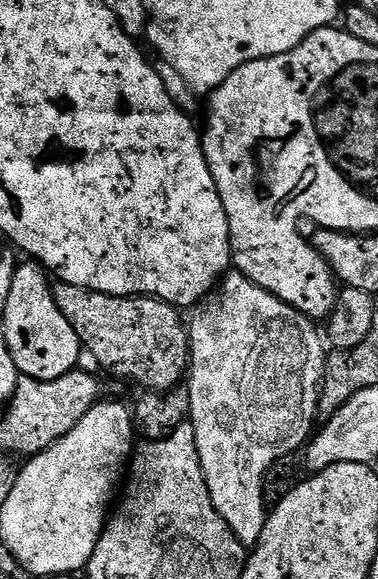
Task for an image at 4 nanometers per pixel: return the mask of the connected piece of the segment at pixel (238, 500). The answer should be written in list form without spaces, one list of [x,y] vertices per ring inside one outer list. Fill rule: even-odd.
[[[235,270],[229,271],[227,275],[223,277],[222,283],[219,285],[218,290],[213,291],[211,295],[201,300],[199,304],[195,305],[195,307],[191,309],[190,315],[192,315],[192,324],[190,320],[190,323],[187,325],[188,342],[190,345],[190,371],[186,376],[186,384],[188,380],[186,391],[188,393],[188,397],[190,398],[190,422],[194,426],[194,438],[196,439],[196,445],[198,446],[198,458],[200,459],[200,465],[202,466],[202,474],[206,478],[206,486],[210,490],[210,498],[214,502],[214,506],[218,510],[218,514],[222,514],[222,518],[230,526],[230,530],[234,530],[234,534],[243,542],[244,545],[255,546],[262,538],[264,524],[268,521],[269,509],[267,507],[264,508],[264,504],[266,505],[266,497],[264,494],[265,476],[267,476],[271,468],[277,467],[278,462],[283,461],[280,460],[283,458],[283,456],[288,456],[291,454],[291,452],[298,451],[300,447],[301,451],[301,449],[303,449],[305,445],[309,443],[310,437],[313,435],[314,427],[312,428],[312,423],[314,423],[316,420],[316,412],[318,416],[318,409],[320,408],[320,386],[326,371],[326,351],[324,352],[324,344],[326,348],[326,340],[322,335],[321,329],[320,332],[318,329],[316,329],[319,327],[317,327],[309,316],[303,316],[298,310],[294,310],[294,306],[290,306],[286,302],[282,302],[282,298],[274,298],[274,294],[270,294],[266,290],[262,290],[262,286],[258,286],[255,284],[255,282],[253,282],[253,280],[246,278],[241,272]]]

